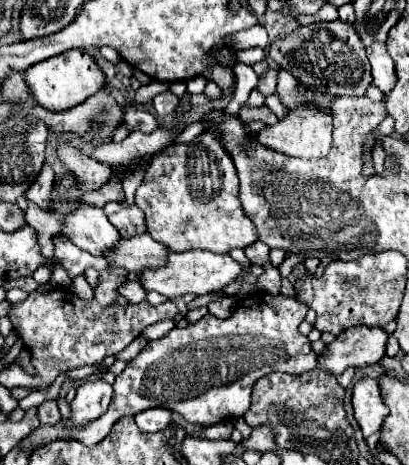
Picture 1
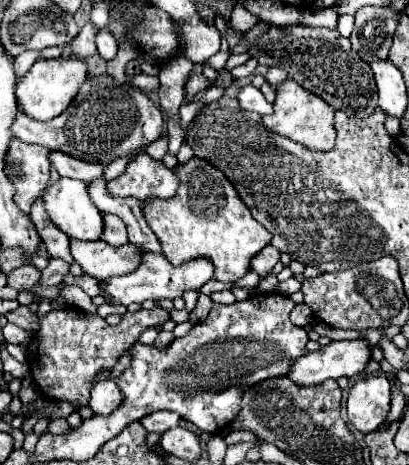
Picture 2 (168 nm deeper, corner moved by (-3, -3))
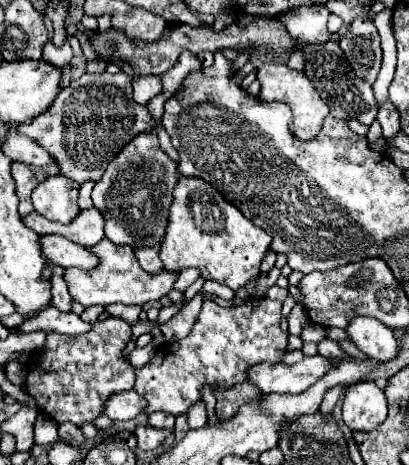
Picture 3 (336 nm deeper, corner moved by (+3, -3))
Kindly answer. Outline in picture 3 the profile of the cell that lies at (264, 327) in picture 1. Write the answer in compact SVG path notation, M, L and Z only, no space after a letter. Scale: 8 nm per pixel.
M270 298L246 300L236 308L222 308L212 300L204 300L192 332L184 340L160 346L156 356L144 368L136 370L134 390L148 400L144 412L186 414L194 402L202 400L204 382L210 382L210 386L232 386L246 380L248 366L280 362L288 344L288 334L280 330L280 308L282 302Z

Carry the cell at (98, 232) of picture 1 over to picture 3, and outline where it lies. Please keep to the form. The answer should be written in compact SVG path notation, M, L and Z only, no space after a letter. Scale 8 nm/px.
M62 174L48 176L32 192L32 202L36 212L48 218L50 222L60 222L60 224L72 222L80 212L76 204L78 188L80 184L68 180Z

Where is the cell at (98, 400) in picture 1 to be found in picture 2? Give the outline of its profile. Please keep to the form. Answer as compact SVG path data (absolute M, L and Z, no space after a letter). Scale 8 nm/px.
M106 380L106 382L94 384L94 388L90 392L90 404L88 406L92 408L94 414L108 416L118 408L120 402L122 402L120 388L116 386L114 380Z

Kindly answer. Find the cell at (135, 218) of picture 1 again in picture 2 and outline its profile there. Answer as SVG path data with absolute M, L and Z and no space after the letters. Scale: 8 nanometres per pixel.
M104 214L104 222L106 222L106 230L102 240L112 244L112 246L122 246L128 242L128 232L126 232L126 224L114 216L114 214Z

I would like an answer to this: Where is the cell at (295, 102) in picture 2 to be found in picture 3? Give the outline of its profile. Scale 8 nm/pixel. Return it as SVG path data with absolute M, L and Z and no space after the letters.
M268 62L262 68L258 68L258 80L262 84L262 90L258 96L260 100L266 100L266 102L278 100L278 102L284 102L290 106L292 116L294 116L294 120L292 120L294 136L298 136L300 140L312 140L320 132L320 126L330 110L328 110L326 102L320 98L312 80L308 80L308 76L304 76L304 72L292 70L282 62Z

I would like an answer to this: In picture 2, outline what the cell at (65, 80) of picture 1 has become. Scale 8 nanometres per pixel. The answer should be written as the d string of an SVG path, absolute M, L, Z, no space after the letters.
M66 56L66 58L52 58L52 60L36 60L34 66L26 72L26 76L18 82L16 98L22 110L40 122L48 122L54 116L60 116L70 100L74 100L78 88L88 80L88 66L84 60Z

